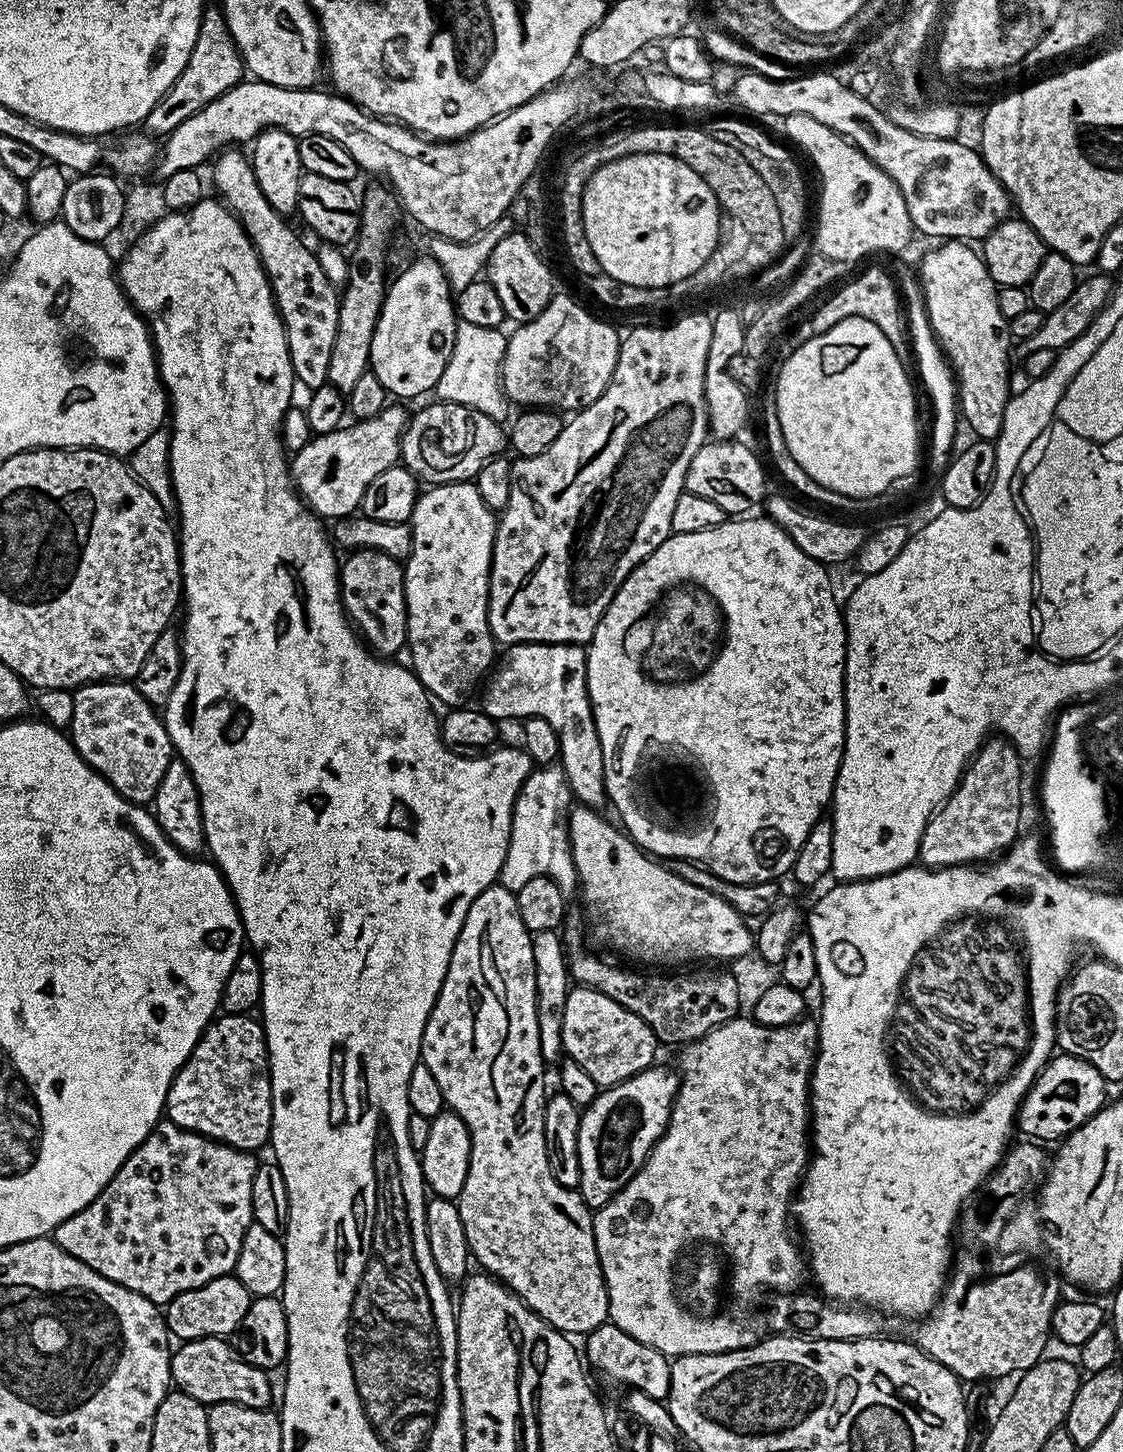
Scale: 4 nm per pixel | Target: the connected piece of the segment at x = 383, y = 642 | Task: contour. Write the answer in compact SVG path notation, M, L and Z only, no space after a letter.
M358 548L347 553L348 561L339 565L340 598L345 613L354 625L355 631L366 641L373 653L384 658L395 657L395 652L405 647L408 639L408 611L404 593L404 569L401 561L390 558L373 548Z

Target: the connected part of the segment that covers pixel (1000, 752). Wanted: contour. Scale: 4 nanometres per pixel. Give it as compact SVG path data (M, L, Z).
M996 734L985 739L968 767L964 769L960 785L928 819L928 825L920 839L918 860L921 865L929 868L952 868L956 864L972 866L977 862L991 861L997 854L1003 853L1016 843L1022 832L1020 807L1024 804L1024 780L1020 777L1020 760L1021 753L1017 752L1012 741L1003 735Z

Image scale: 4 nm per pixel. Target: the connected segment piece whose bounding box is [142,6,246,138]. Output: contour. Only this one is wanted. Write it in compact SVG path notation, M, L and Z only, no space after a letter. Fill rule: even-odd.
M216 6L205 7L204 15L200 17L200 29L194 50L182 74L176 76L168 93L158 101L154 110L150 110L150 114L146 114L142 122L143 131L153 138L171 136L172 131L182 126L186 118L190 118L190 114L198 114L207 104L214 102L219 96L226 94L226 90L245 79L245 76L244 59L236 49L223 12Z

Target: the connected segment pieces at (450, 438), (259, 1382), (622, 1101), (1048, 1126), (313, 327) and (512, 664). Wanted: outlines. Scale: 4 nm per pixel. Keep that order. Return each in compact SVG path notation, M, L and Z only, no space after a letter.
M435 402L411 413L408 427L400 437L400 460L425 485L471 481L482 466L506 448L506 432L499 423L461 404Z
M207 1336L201 1340L190 1340L179 1345L180 1349L171 1353L172 1384L199 1404L241 1404L251 1408L268 1408L272 1400L272 1384L268 1381L269 1373L262 1368L250 1366L236 1355L233 1345L227 1339L218 1336Z
M653 1066L634 1074L629 1080L605 1088L594 1102L583 1109L578 1130L580 1159L580 1197L595 1210L618 1194L638 1174L650 1150L666 1130L672 1103L680 1089L680 1077L668 1068Z
M1053 1055L1020 1103L1019 1131L1021 1128L1028 1135L1025 1137L1036 1142L1056 1139L1059 1141L1075 1128L1081 1128L1094 1113L1105 1107L1104 1087L1106 1087L1104 1076L1098 1074L1098 1070L1090 1066L1090 1062L1080 1060L1076 1056Z
M224 150L211 161L215 195L240 219L260 256L268 284L272 287L272 297L276 300L276 310L284 323L293 377L299 383L301 380L305 389L320 388L328 383L334 338L338 334L338 288L322 272L315 251L311 247L308 249L300 241L299 234L288 225L289 221L266 202L252 173L249 157L240 152L243 151Z
M509 644L483 685L482 710L497 722L520 722L533 716L550 722L554 734L558 734L558 764L568 781L568 789L583 807L600 810L606 804L602 742L598 742L588 697L587 665L587 651L579 644Z

